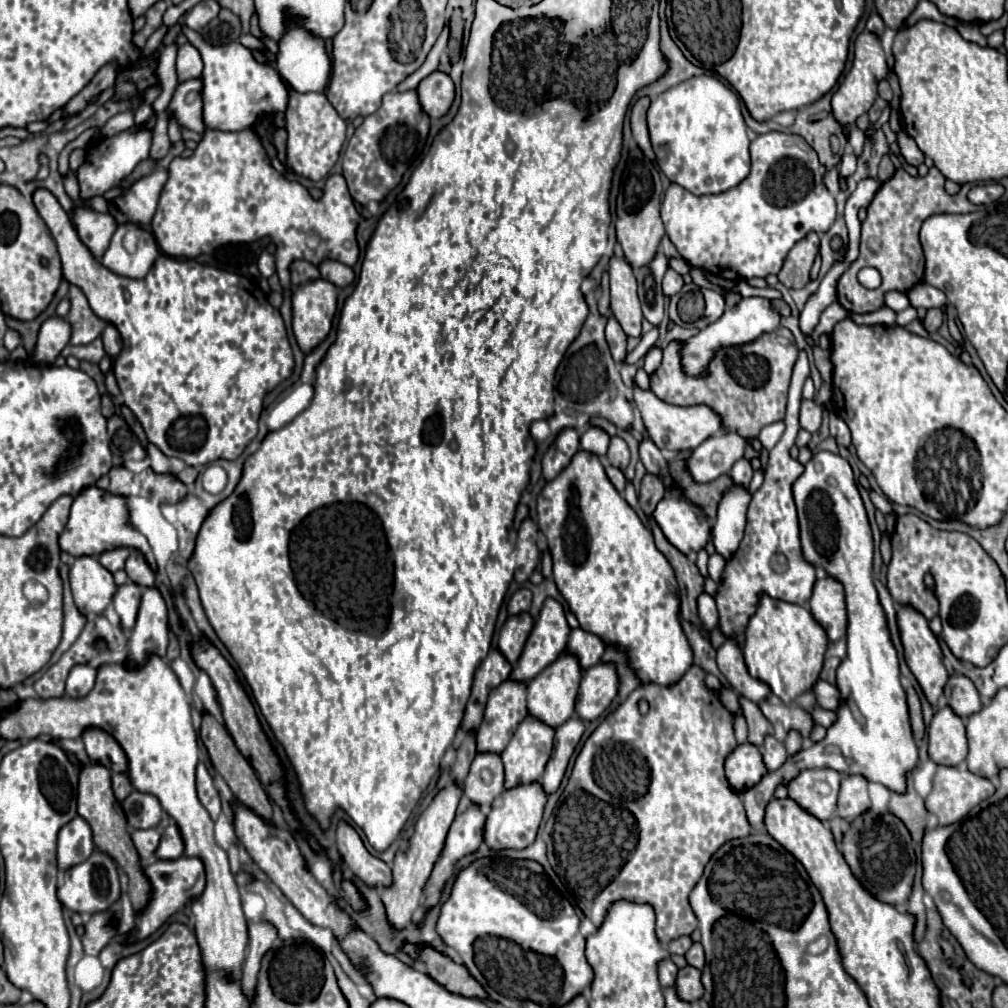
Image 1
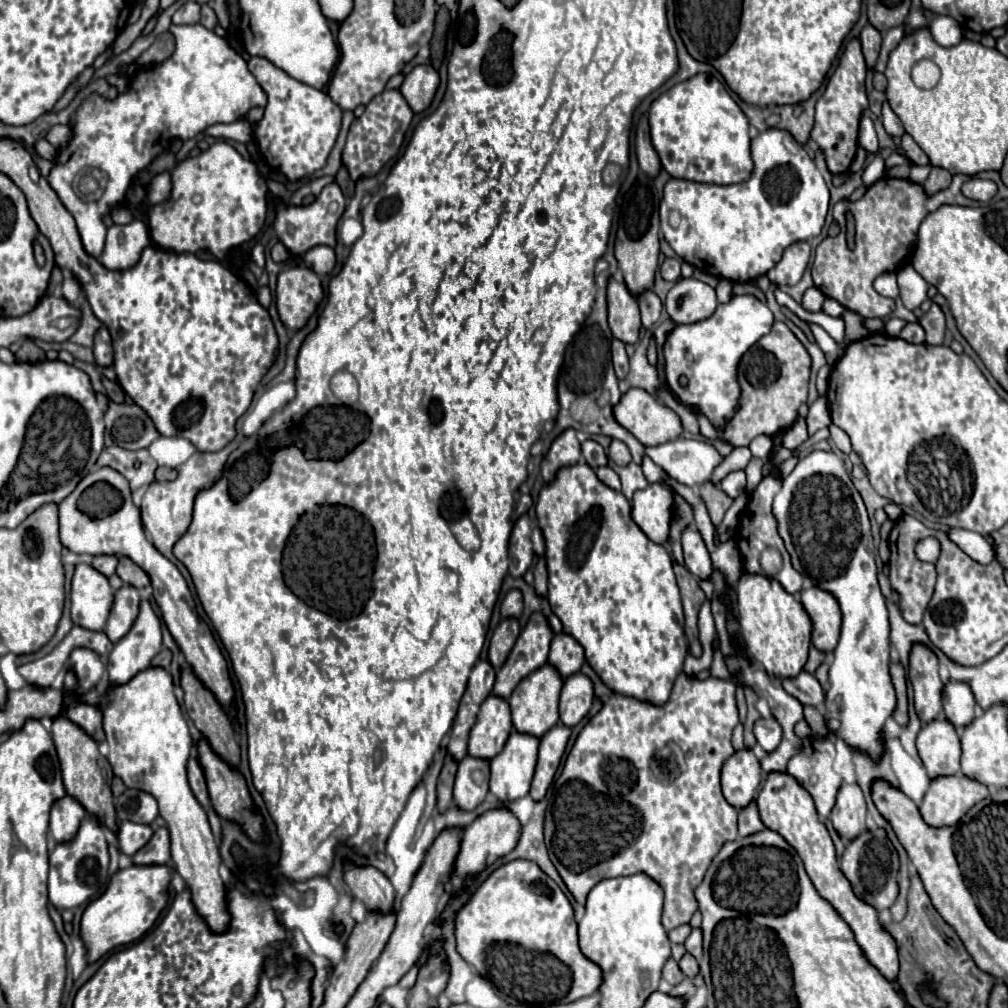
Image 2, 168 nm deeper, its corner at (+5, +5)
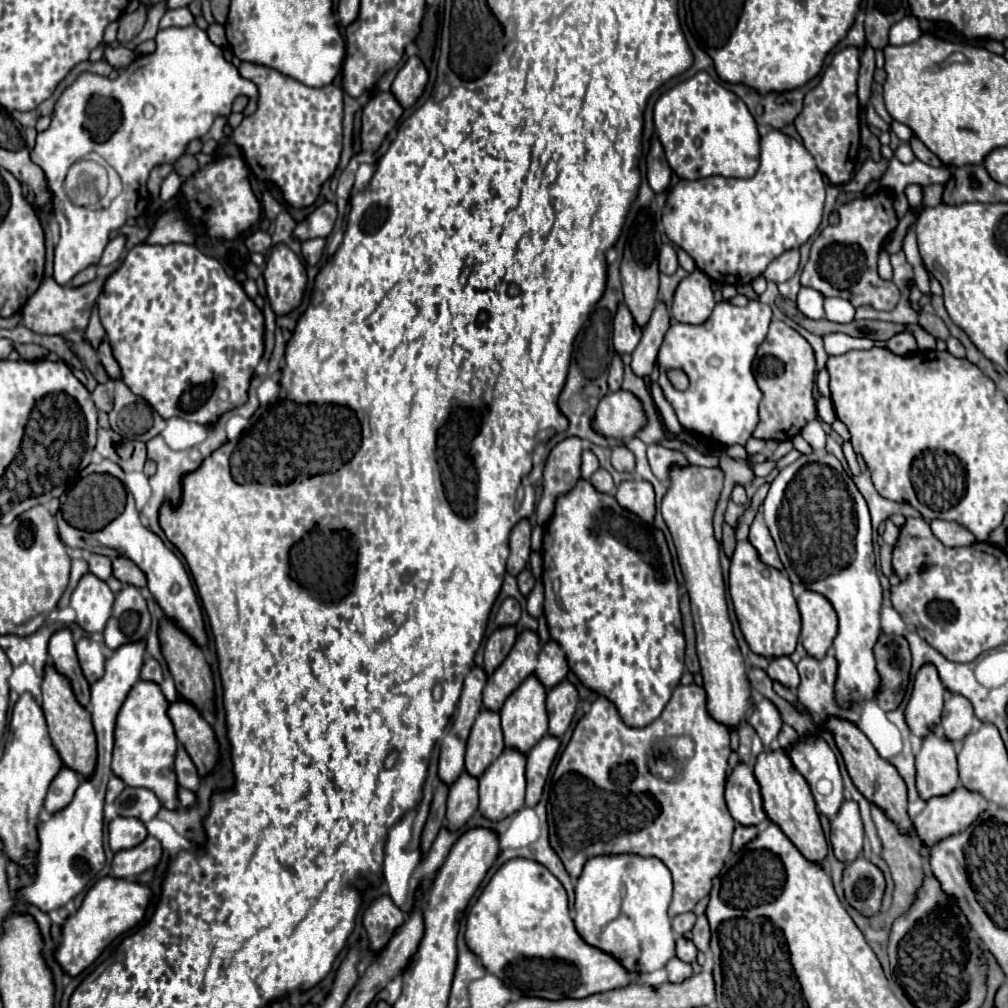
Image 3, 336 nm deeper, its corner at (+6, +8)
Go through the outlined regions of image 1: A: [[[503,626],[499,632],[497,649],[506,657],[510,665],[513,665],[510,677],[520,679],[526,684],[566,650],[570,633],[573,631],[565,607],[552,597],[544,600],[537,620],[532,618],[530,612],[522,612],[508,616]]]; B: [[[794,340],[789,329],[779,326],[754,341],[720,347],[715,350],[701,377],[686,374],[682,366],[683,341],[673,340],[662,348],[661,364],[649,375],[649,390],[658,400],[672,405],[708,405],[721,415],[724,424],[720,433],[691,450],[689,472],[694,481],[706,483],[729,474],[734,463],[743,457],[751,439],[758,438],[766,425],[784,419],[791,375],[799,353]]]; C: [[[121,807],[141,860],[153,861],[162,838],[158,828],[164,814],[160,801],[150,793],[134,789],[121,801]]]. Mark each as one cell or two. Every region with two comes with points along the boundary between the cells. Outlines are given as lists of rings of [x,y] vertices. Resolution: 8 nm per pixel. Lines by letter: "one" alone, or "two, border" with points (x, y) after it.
A: two, border (535, 620), (525, 643), (514, 666)
B: two, border (723, 430), (735, 430), (750, 440)
C: two, border (157, 827), (135, 828), (130, 831)

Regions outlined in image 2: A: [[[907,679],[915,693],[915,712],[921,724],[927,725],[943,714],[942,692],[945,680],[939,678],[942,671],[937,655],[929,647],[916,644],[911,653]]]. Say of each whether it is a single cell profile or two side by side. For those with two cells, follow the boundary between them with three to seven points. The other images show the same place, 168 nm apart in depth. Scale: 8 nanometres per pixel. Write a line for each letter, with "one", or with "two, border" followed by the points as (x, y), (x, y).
A: one

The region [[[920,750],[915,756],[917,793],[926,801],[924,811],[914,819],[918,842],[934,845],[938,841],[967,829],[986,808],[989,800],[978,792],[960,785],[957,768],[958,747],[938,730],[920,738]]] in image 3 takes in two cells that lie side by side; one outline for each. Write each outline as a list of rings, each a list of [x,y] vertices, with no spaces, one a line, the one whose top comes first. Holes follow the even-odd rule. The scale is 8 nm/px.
[[[938,730],[920,738],[920,750],[915,756],[917,793],[924,800],[946,795],[960,785],[957,768],[958,747]]]
[[[961,785],[956,786],[956,789],[946,795],[930,797],[926,801],[924,811],[914,819],[916,838],[918,842],[925,843],[925,845],[934,845],[949,835],[955,835],[967,829],[989,806],[990,802],[984,796]]]

